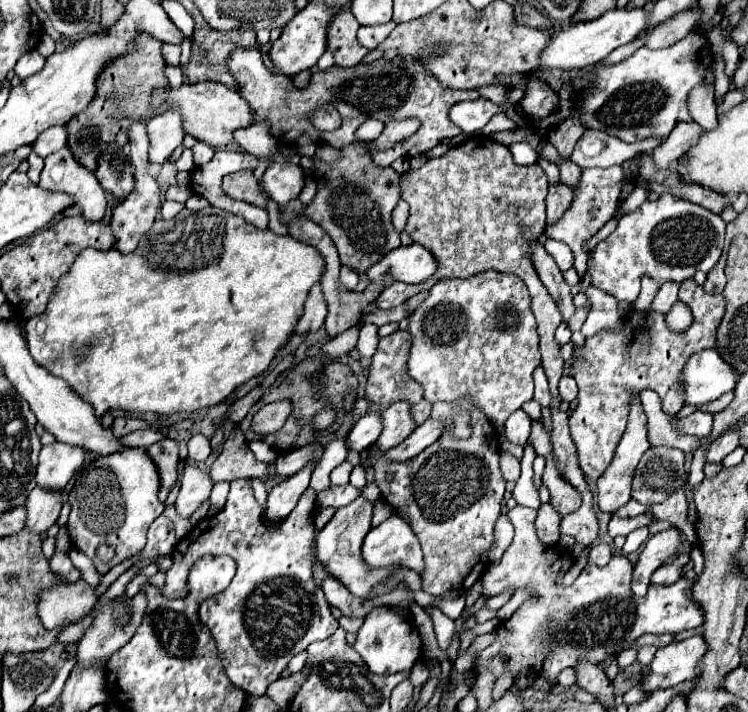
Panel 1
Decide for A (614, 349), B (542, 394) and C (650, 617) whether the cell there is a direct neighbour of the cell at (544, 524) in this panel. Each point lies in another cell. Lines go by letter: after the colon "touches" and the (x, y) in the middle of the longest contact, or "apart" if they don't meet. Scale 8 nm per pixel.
A: apart
B: apart
C: touches (537, 536)

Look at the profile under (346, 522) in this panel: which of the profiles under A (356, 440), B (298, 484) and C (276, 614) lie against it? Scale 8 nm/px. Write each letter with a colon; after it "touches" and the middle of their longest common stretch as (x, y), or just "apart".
A: apart
B: apart
C: touches (314, 546)

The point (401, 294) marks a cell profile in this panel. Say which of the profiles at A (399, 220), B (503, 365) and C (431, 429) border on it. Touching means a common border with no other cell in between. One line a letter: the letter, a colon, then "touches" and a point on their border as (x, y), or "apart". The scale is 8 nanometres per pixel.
A: apart
B: touches (433, 284)
C: apart

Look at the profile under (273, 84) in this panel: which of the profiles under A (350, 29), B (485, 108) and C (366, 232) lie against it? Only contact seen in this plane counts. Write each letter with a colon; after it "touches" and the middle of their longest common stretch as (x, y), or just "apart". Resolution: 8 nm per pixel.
A: touches (347, 66)
B: touches (453, 105)
C: touches (396, 141)

